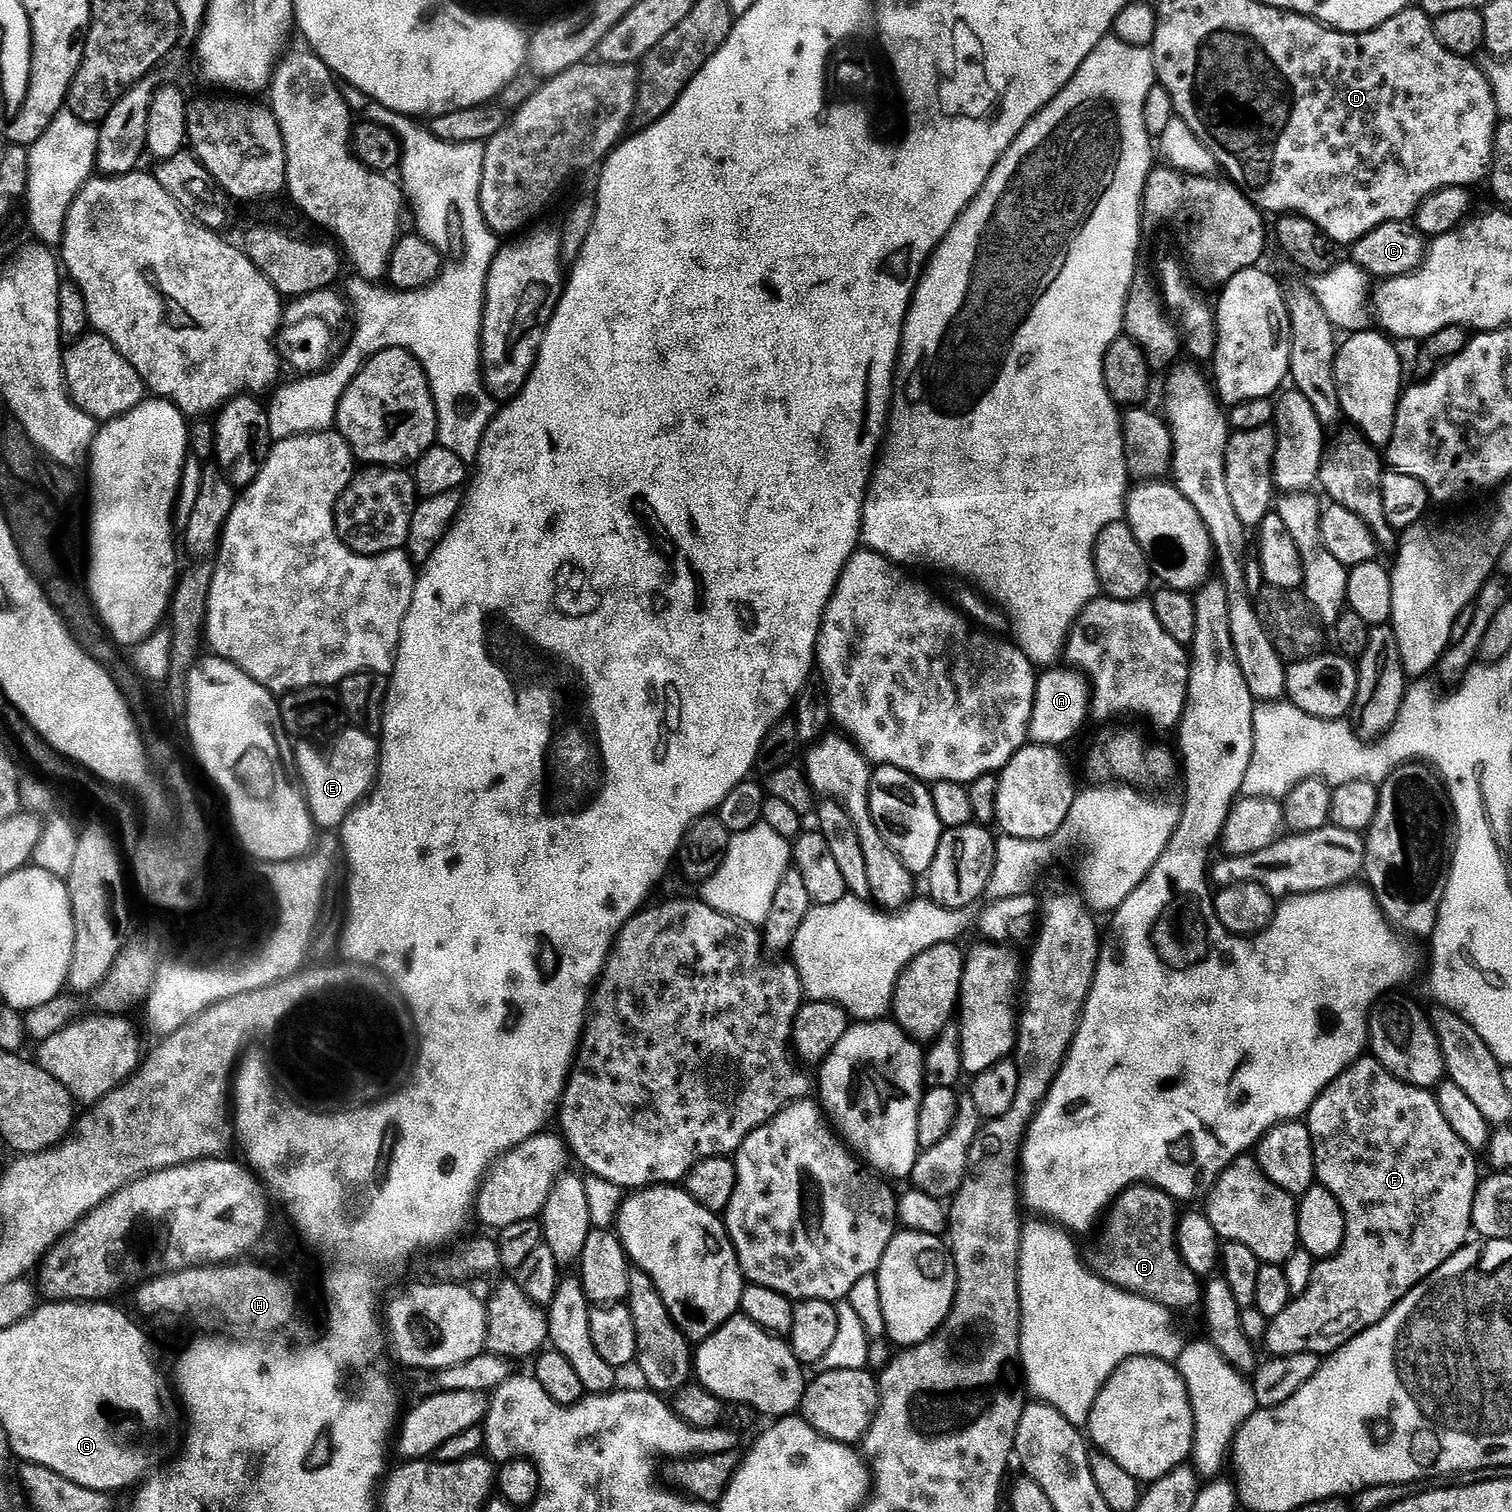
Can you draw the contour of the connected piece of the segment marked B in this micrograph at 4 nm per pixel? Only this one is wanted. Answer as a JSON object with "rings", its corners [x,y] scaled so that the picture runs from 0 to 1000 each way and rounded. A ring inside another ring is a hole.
{"rings":[[[749,784],[735,797],[731,804],[731,810],[733,807],[733,825],[735,827],[733,831],[733,841],[731,841],[731,846],[733,846],[735,849],[738,850],[738,851],[744,852],[746,854],[749,854],[751,857],[755,857],[759,860],[763,860],[769,863],[769,865],[774,865],[778,868],[780,868],[784,867],[785,865],[790,864],[790,862],[792,864],[792,863],[794,862],[795,849],[792,844],[790,844],[790,843],[788,842],[782,835],[780,828],[778,826],[778,808],[779,806],[779,801],[778,802],[778,799],[779,799],[778,794],[776,794],[775,792],[772,791],[767,786],[763,786],[761,784]]]}

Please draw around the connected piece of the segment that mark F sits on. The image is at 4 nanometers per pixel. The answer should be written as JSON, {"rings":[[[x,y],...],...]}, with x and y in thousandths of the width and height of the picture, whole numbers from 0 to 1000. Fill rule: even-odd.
{"rings":[[[903,697],[896,701],[882,717],[878,718],[873,723],[873,726],[868,729],[868,732],[864,736],[864,743],[866,747],[868,760],[869,761],[870,780],[872,785],[880,787],[880,790],[882,790],[882,792],[885,792],[885,798],[888,798],[890,806],[890,816],[886,827],[880,833],[874,833],[871,835],[864,856],[856,858],[854,862],[851,864],[851,866],[848,866],[848,869],[845,869],[845,872],[839,874],[839,882],[835,891],[839,892],[838,896],[841,898],[858,897],[858,896],[869,896],[874,898],[878,898],[886,893],[888,890],[894,888],[898,882],[901,882],[904,878],[907,878],[911,874],[915,872],[925,860],[930,858],[930,856],[933,856],[934,852],[938,851],[942,845],[948,843],[948,840],[951,840],[951,837],[954,837],[954,835],[958,833],[964,827],[972,822],[972,815],[974,814],[975,792],[980,780],[980,774],[979,775],[978,771],[976,771],[977,763],[974,762],[972,758],[970,758],[970,755],[967,755],[967,753],[964,753],[964,750],[962,750],[959,742],[956,742],[956,739],[951,731],[949,724],[945,720],[936,720],[927,716],[924,712],[917,709],[907,697]]]}

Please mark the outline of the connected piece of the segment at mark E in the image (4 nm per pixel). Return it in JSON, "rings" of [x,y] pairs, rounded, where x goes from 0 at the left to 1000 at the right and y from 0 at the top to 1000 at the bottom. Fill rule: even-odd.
{"rings":[[[230,480],[222,488],[220,503],[217,503],[206,493],[208,491],[198,491],[196,495],[196,508],[198,510],[199,516],[198,518],[204,530],[206,544],[212,549],[224,548],[228,542],[245,524],[251,510],[251,490],[247,485]]]}

